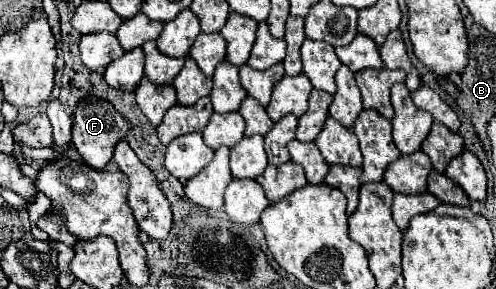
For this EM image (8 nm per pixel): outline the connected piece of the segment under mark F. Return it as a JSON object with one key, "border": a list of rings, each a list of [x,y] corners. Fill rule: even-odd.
{"border":[[[86,95],[74,109],[74,123],[72,123],[72,143],[76,147],[76,151],[82,155],[84,163],[90,165],[92,169],[104,169],[106,163],[112,159],[114,147],[120,139],[126,137],[130,123],[114,109],[112,103],[94,97],[94,95]]]}

